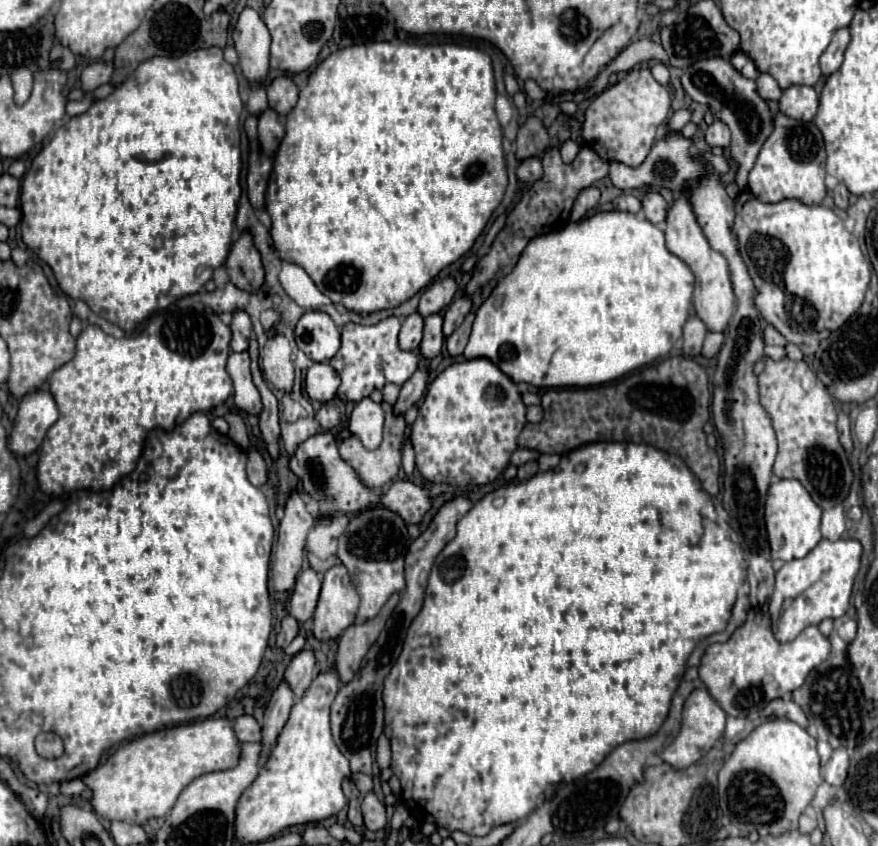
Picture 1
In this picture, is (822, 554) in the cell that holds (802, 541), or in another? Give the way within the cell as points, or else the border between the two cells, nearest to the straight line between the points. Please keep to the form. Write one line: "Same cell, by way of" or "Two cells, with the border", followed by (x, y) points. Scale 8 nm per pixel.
Two cells, with the border (781, 563), (792, 561), (793, 559), (802, 559), (803, 557), (806, 557), (819, 544), (819, 541), (821, 541), (822, 539)

